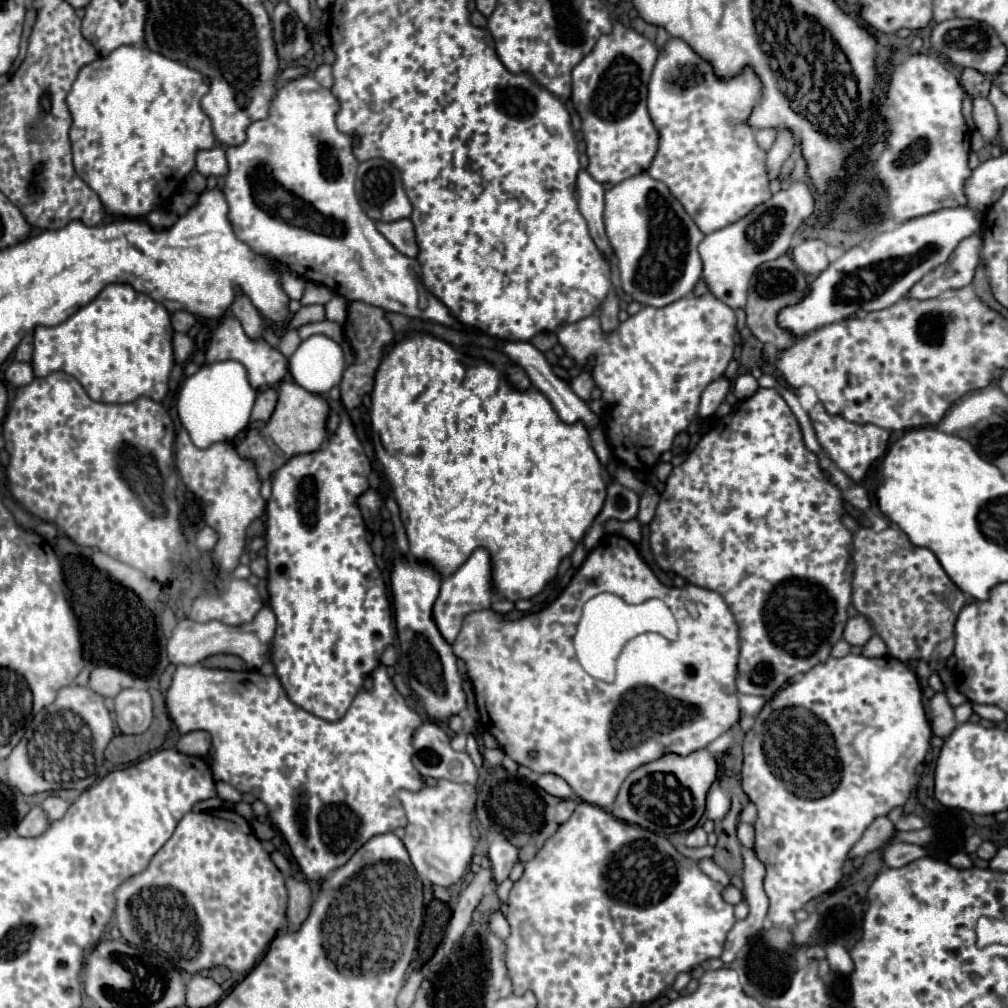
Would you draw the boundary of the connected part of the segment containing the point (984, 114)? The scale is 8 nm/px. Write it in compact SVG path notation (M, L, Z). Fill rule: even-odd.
M985 97L973 99L973 121L975 121L977 131L983 135L983 139L987 143L991 143L997 137L999 123L997 123L997 115L995 115L995 109L989 103L989 99L985 99Z

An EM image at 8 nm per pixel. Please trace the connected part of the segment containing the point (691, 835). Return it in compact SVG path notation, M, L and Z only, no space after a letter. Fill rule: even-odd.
M697 825L695 829L691 829L691 831L687 833L685 845L687 845L687 847L703 847L703 845L707 845L707 833L703 831L701 825Z

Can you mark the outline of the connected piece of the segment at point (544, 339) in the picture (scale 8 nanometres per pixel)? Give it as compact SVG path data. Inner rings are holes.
M541 333L541 335L535 335L535 339L531 339L531 345L535 345L539 351L549 351L557 345L557 335L555 333Z

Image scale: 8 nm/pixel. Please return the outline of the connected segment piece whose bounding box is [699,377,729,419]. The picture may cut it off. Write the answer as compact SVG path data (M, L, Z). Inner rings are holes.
M723 377L717 379L715 383L711 383L711 385L703 391L703 395L701 395L699 417L701 417L701 419L711 417L711 415L717 411L717 407L721 405L721 401L725 399L727 393L729 393L729 381L725 381Z

